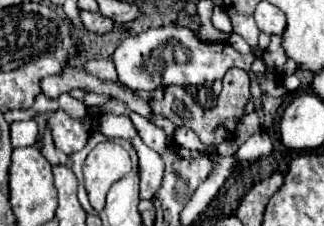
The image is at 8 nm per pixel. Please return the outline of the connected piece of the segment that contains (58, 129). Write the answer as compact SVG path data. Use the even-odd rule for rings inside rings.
M63 110L53 112L53 116L47 120L47 126L53 134L53 142L59 150L63 150L65 154L73 154L77 150L81 150L87 144L87 138L95 126L95 118L97 112L87 112L85 120L73 120L69 114L65 114Z

